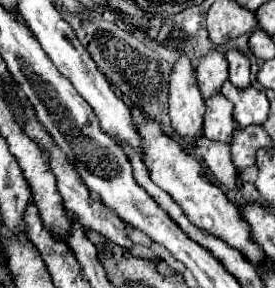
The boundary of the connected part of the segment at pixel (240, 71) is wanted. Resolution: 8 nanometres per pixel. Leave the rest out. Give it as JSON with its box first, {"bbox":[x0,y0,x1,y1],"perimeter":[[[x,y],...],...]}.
{"bbox":[227,49,251,89],"perimeter":[[[229,49],[227,51],[227,61],[229,61],[231,83],[239,89],[245,89],[249,85],[249,69],[251,69],[249,59],[239,49]]]}

